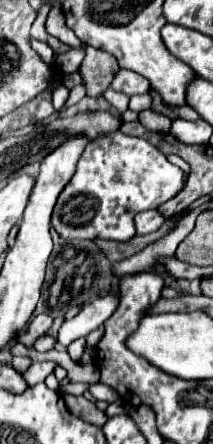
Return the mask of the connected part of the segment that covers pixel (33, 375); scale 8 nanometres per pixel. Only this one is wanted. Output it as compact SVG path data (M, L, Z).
M54 360L34 362L34 364L28 368L28 372L24 374L24 380L26 380L26 384L28 384L28 386L34 386L34 384L40 384L40 382L44 382L44 378L46 378L48 374L52 374L56 366L58 366L58 364L56 364Z

